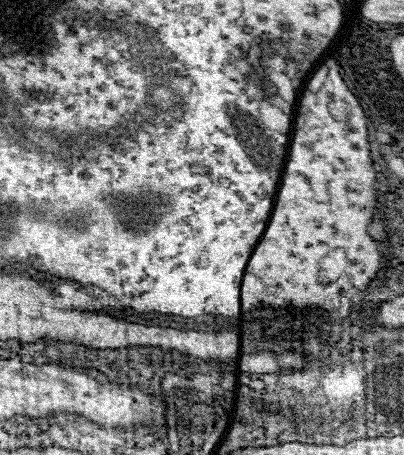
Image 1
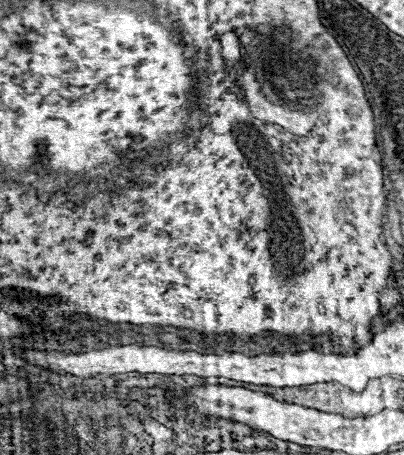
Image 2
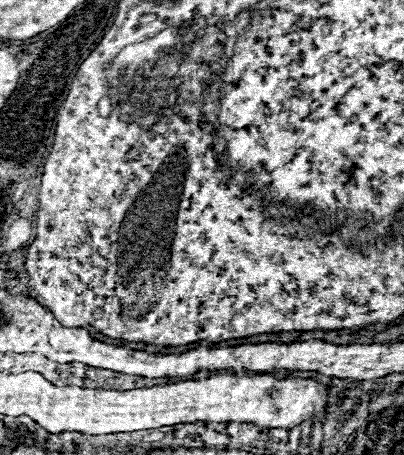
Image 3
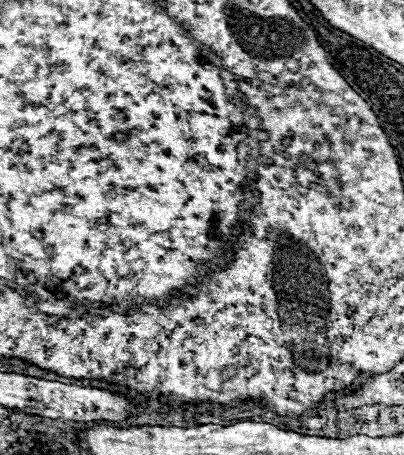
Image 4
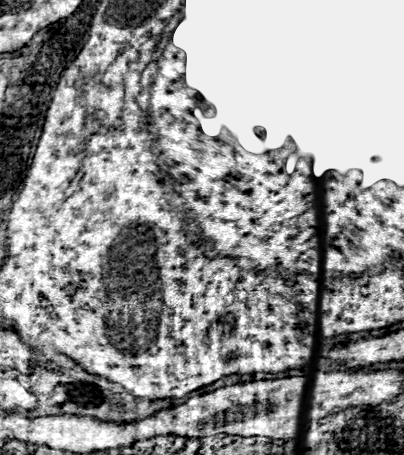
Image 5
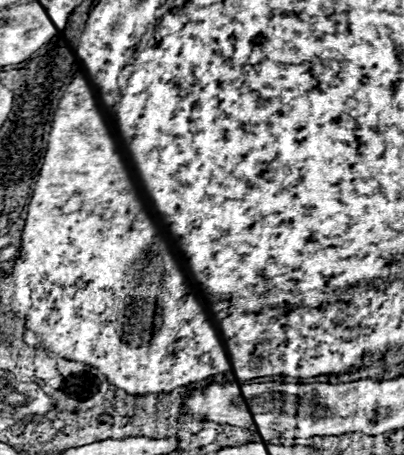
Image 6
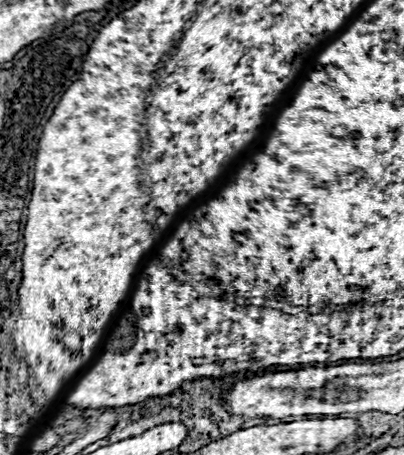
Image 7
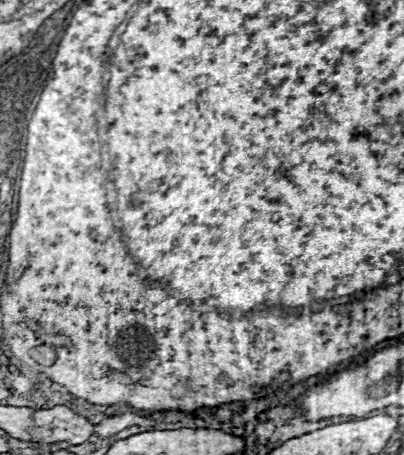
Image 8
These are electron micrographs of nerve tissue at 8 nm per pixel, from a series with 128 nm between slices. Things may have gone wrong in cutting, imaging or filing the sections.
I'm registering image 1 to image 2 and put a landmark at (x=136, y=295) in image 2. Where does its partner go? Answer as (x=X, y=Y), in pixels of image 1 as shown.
(x=152, y=296)

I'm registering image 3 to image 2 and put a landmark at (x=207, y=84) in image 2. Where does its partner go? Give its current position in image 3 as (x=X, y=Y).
(x=230, y=79)

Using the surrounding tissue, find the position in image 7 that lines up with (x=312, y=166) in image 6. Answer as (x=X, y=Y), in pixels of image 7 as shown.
(x=296, y=151)

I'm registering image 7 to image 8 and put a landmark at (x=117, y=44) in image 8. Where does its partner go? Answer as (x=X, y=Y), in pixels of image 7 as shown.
(x=154, y=67)

